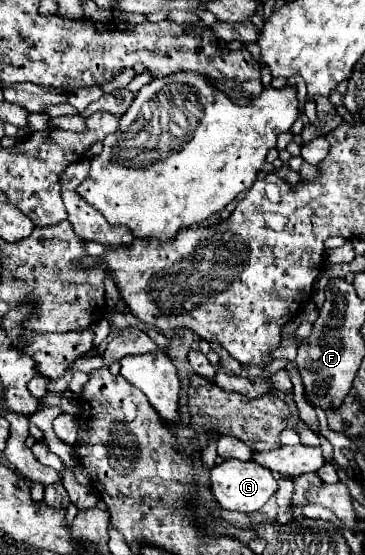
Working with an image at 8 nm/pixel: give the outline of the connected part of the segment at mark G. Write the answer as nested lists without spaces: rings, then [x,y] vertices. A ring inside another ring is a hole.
[[[228,459],[222,465],[216,465],[210,473],[210,491],[214,495],[214,501],[220,509],[226,511],[240,511],[240,513],[254,513],[262,509],[262,505],[276,493],[278,483],[270,469],[264,469],[262,465],[256,465],[254,461],[238,461]]]

